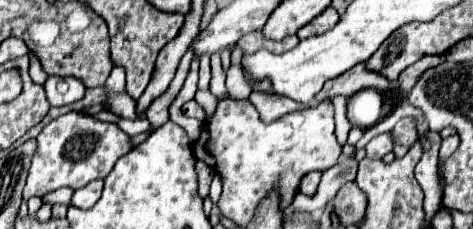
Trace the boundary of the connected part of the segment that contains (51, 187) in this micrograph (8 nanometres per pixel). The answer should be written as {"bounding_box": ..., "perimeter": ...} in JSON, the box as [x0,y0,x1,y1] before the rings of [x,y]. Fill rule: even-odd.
{"bounding_box":[23,111,131,199],"perimeter":[[[69,111],[53,119],[37,137],[37,153],[29,169],[23,199],[33,195],[47,195],[59,187],[79,189],[93,179],[103,179],[113,169],[115,161],[131,151],[131,137],[119,129],[117,123],[99,121],[93,115],[81,111]]]}

